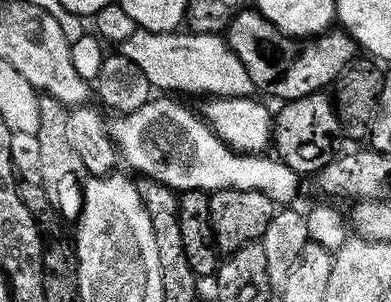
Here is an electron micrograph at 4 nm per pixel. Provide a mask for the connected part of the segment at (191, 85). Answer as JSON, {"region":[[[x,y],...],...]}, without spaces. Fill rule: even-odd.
{"region":[[[137,30],[126,37],[118,45],[119,54],[125,55],[142,69],[146,81],[160,93],[176,93],[181,91],[184,95],[202,95],[201,97],[218,98],[242,98],[251,96],[254,88],[250,81],[250,73],[246,73],[246,65],[238,61],[236,54],[230,49],[227,38],[223,34],[218,35],[198,35],[195,33],[183,33],[179,30],[167,31],[166,33],[154,33],[153,31]]]}

